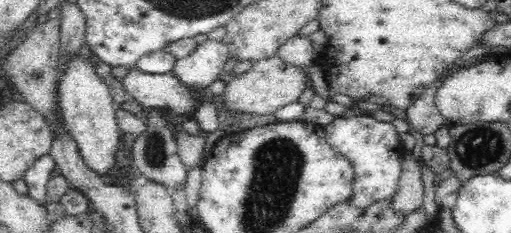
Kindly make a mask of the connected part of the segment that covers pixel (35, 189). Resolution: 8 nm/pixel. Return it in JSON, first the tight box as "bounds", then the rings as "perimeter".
{"bounds":[23,154,56,206],"perimeter":[[[50,154],[36,159],[36,162],[26,170],[23,179],[28,186],[27,195],[40,206],[46,206],[47,184],[52,178],[52,170],[56,166],[55,160]]]}

